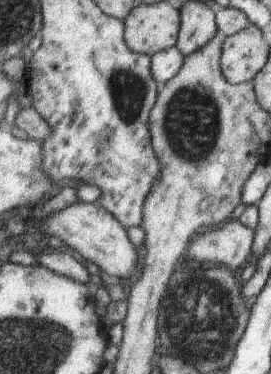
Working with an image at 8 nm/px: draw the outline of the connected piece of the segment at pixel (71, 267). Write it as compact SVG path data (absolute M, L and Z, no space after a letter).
M53 251L53 253L41 253L35 257L38 264L55 271L57 275L65 275L69 279L75 279L79 283L90 285L89 271L85 264L77 261L71 253L65 251Z

